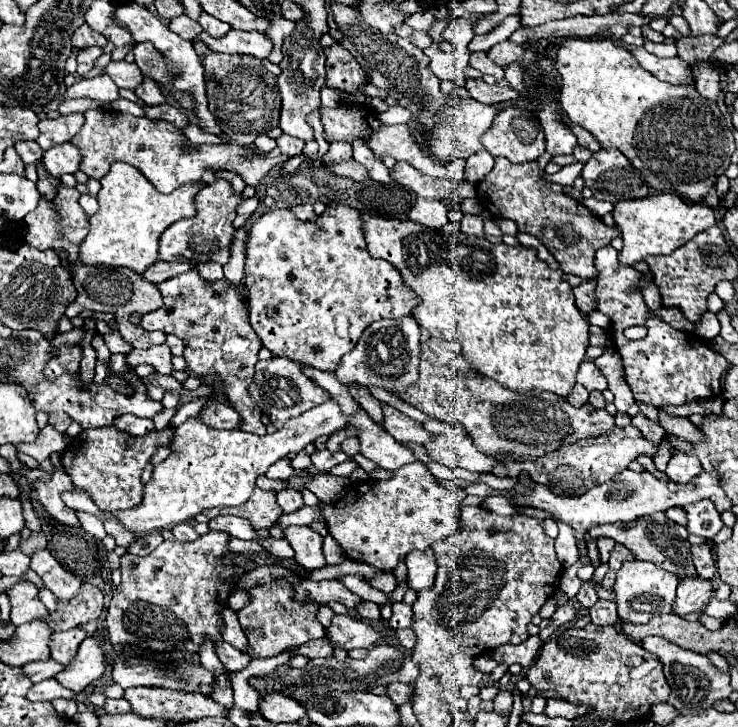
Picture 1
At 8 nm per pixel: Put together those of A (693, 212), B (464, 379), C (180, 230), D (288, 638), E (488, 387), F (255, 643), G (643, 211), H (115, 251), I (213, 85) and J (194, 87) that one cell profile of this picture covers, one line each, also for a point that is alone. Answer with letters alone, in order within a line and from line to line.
A G
B E
C
D F
H
I
J

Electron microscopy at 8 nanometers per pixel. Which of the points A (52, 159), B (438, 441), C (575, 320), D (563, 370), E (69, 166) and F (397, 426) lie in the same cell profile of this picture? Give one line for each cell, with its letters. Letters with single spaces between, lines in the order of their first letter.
A E
B
C D
F

